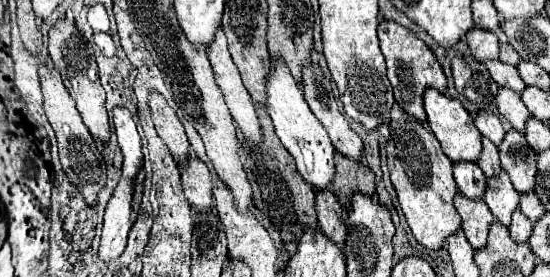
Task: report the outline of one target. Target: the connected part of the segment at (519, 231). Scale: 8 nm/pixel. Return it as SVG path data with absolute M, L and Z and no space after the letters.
M516 210L516 214L512 216L512 226L508 228L512 232L514 242L528 242L528 238L532 236L532 228L534 224L528 222L528 218L524 218L520 210Z

